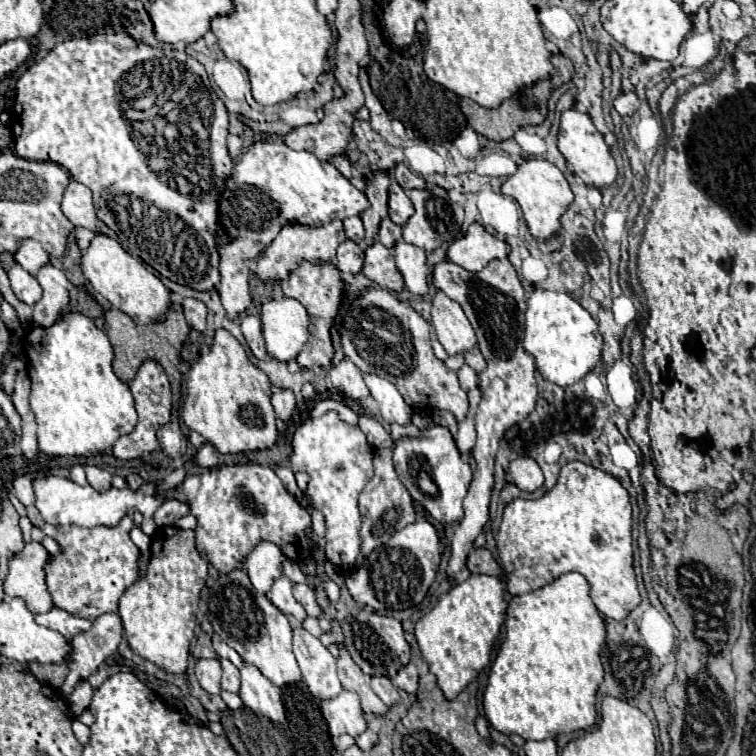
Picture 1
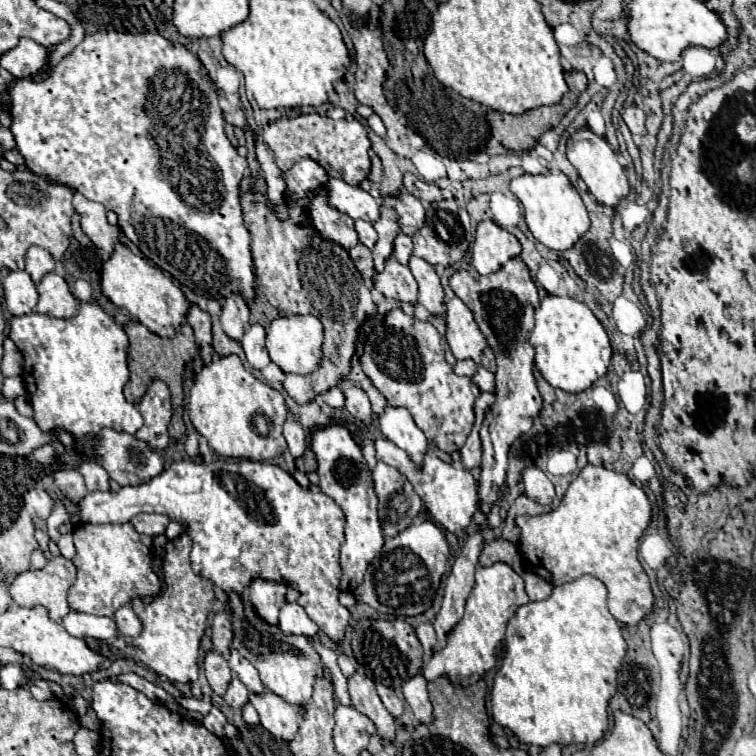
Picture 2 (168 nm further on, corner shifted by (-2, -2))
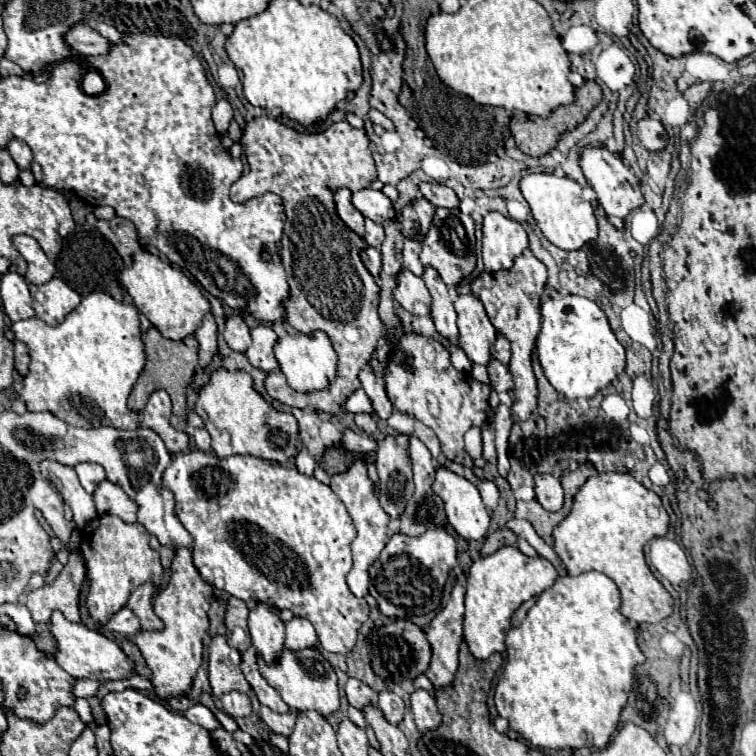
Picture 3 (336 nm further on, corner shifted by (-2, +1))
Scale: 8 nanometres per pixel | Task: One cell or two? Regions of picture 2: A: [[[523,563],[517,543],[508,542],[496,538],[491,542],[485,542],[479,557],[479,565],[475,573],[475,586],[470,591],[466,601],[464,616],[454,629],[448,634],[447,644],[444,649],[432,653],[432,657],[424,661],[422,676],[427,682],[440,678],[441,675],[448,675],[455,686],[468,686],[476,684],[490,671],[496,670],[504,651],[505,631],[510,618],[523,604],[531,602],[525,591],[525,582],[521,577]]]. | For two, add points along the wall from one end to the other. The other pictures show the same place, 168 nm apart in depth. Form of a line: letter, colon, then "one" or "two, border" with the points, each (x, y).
A: two, border (478, 566), (489, 565), (494, 561), (503, 561), (520, 575)

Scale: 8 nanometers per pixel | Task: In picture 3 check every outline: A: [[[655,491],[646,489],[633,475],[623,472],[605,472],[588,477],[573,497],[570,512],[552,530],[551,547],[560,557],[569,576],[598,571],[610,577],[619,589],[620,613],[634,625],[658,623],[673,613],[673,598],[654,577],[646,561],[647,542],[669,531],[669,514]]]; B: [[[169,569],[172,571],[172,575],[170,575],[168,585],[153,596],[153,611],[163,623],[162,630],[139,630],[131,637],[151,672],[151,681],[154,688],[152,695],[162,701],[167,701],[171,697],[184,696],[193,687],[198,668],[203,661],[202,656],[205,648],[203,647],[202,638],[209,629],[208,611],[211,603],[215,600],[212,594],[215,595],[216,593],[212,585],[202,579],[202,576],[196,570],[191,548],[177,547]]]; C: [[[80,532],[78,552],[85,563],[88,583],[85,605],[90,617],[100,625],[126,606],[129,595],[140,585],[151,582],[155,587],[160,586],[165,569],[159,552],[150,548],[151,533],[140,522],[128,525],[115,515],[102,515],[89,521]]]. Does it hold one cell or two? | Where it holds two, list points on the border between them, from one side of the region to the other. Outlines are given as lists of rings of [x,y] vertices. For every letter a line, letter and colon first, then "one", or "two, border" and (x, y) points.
A: one
B: one
C: one

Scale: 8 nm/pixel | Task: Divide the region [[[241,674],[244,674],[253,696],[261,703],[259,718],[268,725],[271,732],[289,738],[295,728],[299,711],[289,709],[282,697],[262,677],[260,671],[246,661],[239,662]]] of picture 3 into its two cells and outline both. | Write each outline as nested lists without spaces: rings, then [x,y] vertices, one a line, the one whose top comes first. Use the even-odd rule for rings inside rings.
[[[246,661],[239,662],[241,674],[244,674],[246,681],[248,681],[249,687],[253,696],[258,698],[261,705],[272,709],[272,711],[278,713],[284,713],[289,711],[288,705],[284,703],[282,697],[271,687],[271,685],[262,677],[260,671],[252,665],[248,665]]]
[[[261,705],[259,708],[259,718],[268,725],[271,732],[289,738],[295,728],[299,711],[289,709],[284,713],[272,711],[272,709]]]

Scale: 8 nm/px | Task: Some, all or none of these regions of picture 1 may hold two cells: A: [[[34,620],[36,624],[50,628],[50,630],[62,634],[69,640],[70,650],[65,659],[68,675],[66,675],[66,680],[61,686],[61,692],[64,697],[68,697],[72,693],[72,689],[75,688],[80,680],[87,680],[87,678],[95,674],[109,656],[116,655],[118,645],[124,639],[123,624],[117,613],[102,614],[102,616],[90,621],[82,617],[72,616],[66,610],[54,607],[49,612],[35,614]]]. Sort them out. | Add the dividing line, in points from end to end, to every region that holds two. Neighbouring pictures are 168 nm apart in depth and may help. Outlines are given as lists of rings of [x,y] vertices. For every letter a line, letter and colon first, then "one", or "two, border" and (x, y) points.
A: two, border (92, 621), (89, 628), (67, 637)

